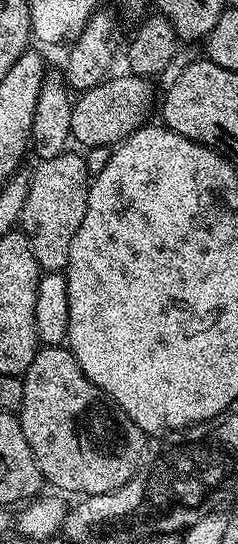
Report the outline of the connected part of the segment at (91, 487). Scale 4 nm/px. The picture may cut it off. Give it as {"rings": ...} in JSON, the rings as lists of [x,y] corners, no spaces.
{"rings":[[[60,344],[57,346],[43,346],[35,351],[35,359],[29,364],[29,368],[23,371],[23,399],[17,411],[17,417],[21,428],[25,432],[25,440],[29,440],[29,448],[33,452],[33,456],[39,465],[39,471],[43,473],[44,479],[48,483],[51,482],[56,486],[56,491],[64,492],[68,490],[74,496],[86,496],[89,494],[104,494],[105,492],[113,492],[117,488],[121,488],[121,484],[128,482],[139,469],[139,463],[145,457],[145,435],[143,430],[137,424],[133,424],[133,420],[129,417],[122,408],[110,398],[101,388],[97,388],[85,376],[85,372],[81,372],[81,364],[77,364],[77,360],[71,355],[70,349],[66,345]]]}

